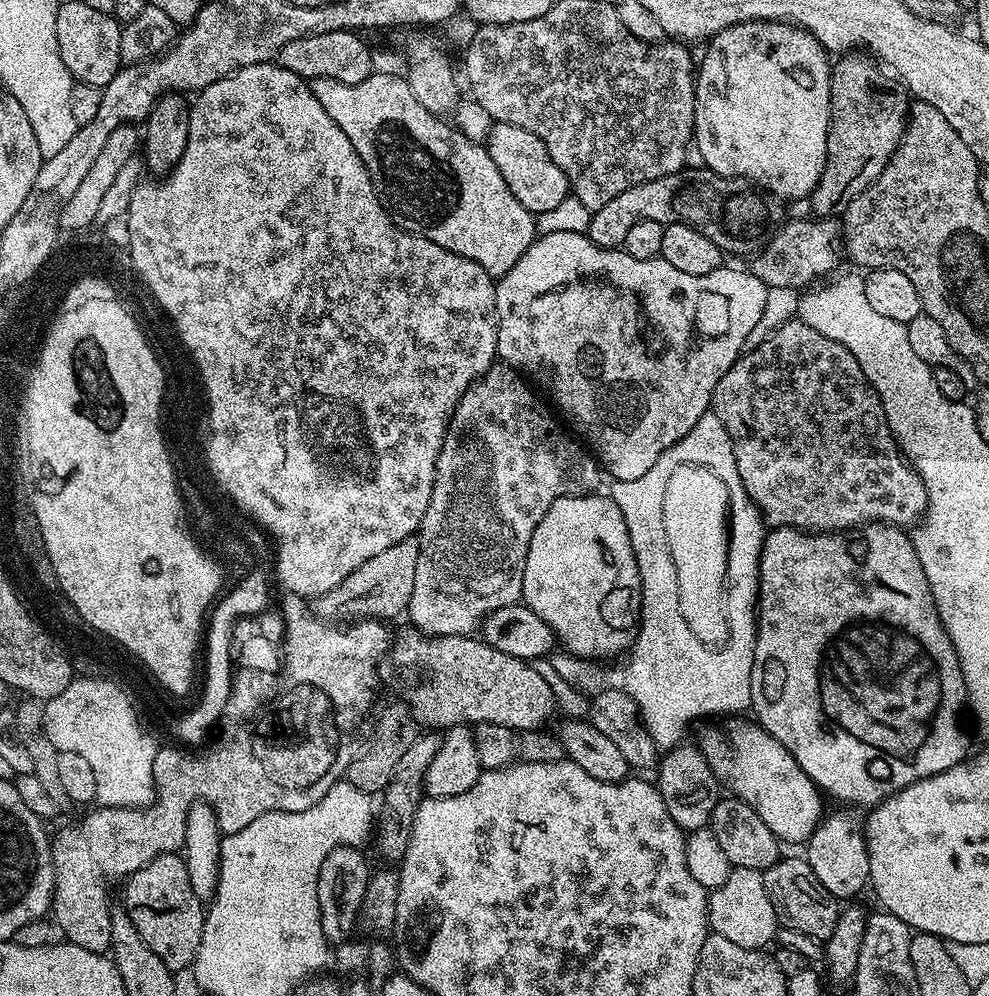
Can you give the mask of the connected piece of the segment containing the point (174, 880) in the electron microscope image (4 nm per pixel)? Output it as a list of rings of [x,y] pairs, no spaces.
[[[164,852],[127,877],[123,885],[123,911],[128,913],[130,922],[134,922],[138,934],[142,934],[146,946],[173,970],[187,969],[191,965],[204,937],[206,908],[194,894],[184,859],[175,852]]]

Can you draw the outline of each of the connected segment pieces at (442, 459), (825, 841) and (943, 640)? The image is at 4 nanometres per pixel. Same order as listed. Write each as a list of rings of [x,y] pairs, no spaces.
[[[497,362],[490,370],[486,370],[486,374],[478,377],[464,391],[458,406],[448,418],[448,429],[444,435],[442,450],[438,454],[438,462],[436,463],[434,490],[430,494],[430,506],[426,506],[426,514],[420,523],[418,570],[414,570],[414,594],[406,609],[407,619],[412,619],[409,620],[411,627],[417,628],[428,636],[471,636],[481,627],[485,616],[489,616],[491,612],[502,606],[517,603],[524,595],[522,578],[524,577],[524,559],[528,553],[530,538],[534,534],[538,522],[542,522],[546,510],[550,510],[550,506],[554,506],[554,502],[563,496],[587,496],[599,489],[596,487],[600,484],[602,468],[597,457],[593,456],[591,451],[575,435],[566,431],[565,425],[557,419],[553,409],[543,399],[540,401],[528,387],[530,387],[529,381],[515,368],[503,362]]]
[[[840,808],[837,812],[831,812],[821,819],[820,827],[807,840],[806,859],[818,882],[822,882],[822,886],[826,886],[826,890],[830,890],[832,896],[856,896],[870,884],[868,842],[862,827],[862,812],[861,816],[856,808]]]
[[[873,522],[862,524],[859,528],[850,528],[839,532],[802,532],[798,528],[782,526],[772,528],[764,537],[764,545],[760,551],[760,586],[758,589],[758,599],[756,602],[756,625],[754,627],[756,641],[751,645],[754,650],[754,662],[750,670],[750,686],[752,687],[752,706],[751,711],[756,712],[755,719],[761,728],[765,728],[771,736],[798,762],[798,766],[811,778],[816,787],[820,789],[825,797],[837,800],[840,804],[853,804],[856,808],[871,810],[886,798],[890,798],[895,792],[901,792],[906,786],[918,782],[922,778],[930,778],[934,774],[942,774],[954,766],[964,763],[969,755],[968,736],[964,733],[964,728],[960,725],[960,715],[966,712],[968,702],[968,683],[962,678],[962,666],[958,662],[958,654],[954,650],[954,642],[946,634],[946,630],[940,621],[938,610],[934,606],[934,598],[930,594],[930,586],[926,582],[926,574],[922,570],[922,562],[918,562],[918,554],[912,545],[911,535],[899,524],[881,524]]]

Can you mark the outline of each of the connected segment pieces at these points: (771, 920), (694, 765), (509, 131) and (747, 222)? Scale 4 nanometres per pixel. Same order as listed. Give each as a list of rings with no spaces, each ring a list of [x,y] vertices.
[[[733,868],[726,882],[722,882],[722,886],[711,889],[708,898],[708,927],[715,935],[726,938],[737,946],[767,949],[767,944],[777,939],[778,921],[774,906],[770,902],[770,894],[766,894],[764,873]]]
[[[681,742],[675,748],[667,749],[659,757],[656,774],[654,783],[662,794],[662,802],[666,802],[666,810],[670,810],[670,818],[674,818],[685,833],[708,827],[714,806],[722,798],[722,785],[699,747],[695,743]]]
[[[496,122],[490,130],[486,147],[490,158],[494,158],[494,166],[498,166],[498,174],[506,178],[510,194],[514,194],[528,212],[537,214],[551,210],[570,194],[566,174],[558,170],[554,158],[550,158],[550,150],[546,150],[538,134],[530,134],[530,130],[522,130],[513,124]]]
[[[685,166],[674,174],[638,182],[638,186],[630,186],[630,190],[622,190],[622,194],[618,194],[618,198],[610,198],[610,202],[606,202],[606,206],[591,213],[586,233],[590,242],[594,242],[600,248],[620,248],[626,234],[630,231],[630,226],[634,226],[634,222],[653,220],[665,226],[688,224],[694,230],[698,230],[698,234],[706,234],[706,238],[710,238],[710,242],[714,242],[714,246],[718,246],[721,252],[729,257],[751,258],[761,252],[770,243],[772,235],[782,223],[781,201],[765,192],[764,189],[756,187],[751,180],[744,180],[740,176],[719,176],[716,172],[711,172],[709,168],[703,166],[692,167]]]

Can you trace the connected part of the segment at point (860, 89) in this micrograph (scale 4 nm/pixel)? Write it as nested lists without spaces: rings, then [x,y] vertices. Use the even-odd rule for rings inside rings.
[[[841,55],[837,64],[835,61],[831,65],[826,166],[810,197],[812,208],[816,211],[813,213],[820,218],[839,217],[854,197],[876,181],[878,174],[882,174],[896,153],[896,147],[908,126],[909,97],[903,91],[891,92],[883,88],[876,81],[881,69],[875,63],[864,64],[867,57],[863,55],[860,60],[848,60]]]

